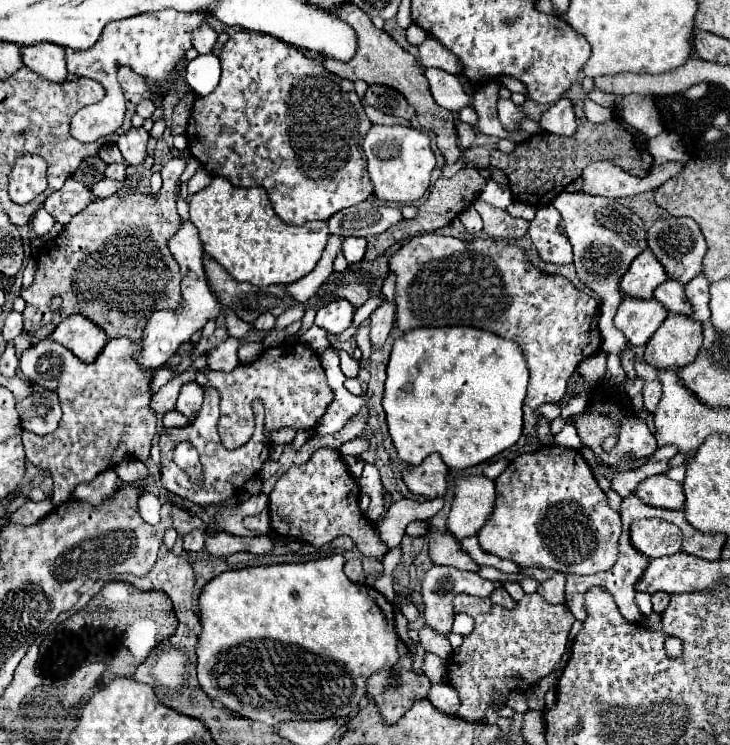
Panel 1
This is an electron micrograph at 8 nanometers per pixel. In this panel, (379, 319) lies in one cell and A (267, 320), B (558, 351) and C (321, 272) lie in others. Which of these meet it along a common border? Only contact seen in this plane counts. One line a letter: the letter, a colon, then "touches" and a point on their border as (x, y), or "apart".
A: apart
B: touches (395, 313)
C: apart

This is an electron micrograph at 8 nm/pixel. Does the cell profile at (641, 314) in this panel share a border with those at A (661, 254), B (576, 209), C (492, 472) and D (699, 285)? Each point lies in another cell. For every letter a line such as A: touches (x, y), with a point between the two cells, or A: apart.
A: apart
B: touches (617, 327)
C: apart
D: apart

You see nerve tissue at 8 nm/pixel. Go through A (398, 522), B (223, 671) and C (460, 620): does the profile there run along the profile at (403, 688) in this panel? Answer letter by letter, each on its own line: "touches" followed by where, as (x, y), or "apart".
A: apart
B: touches (375, 673)
C: apart

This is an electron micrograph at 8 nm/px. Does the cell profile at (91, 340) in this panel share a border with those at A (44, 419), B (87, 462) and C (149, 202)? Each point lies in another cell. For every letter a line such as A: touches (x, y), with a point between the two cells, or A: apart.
A: apart
B: touches (75, 354)
C: touches (87, 318)

